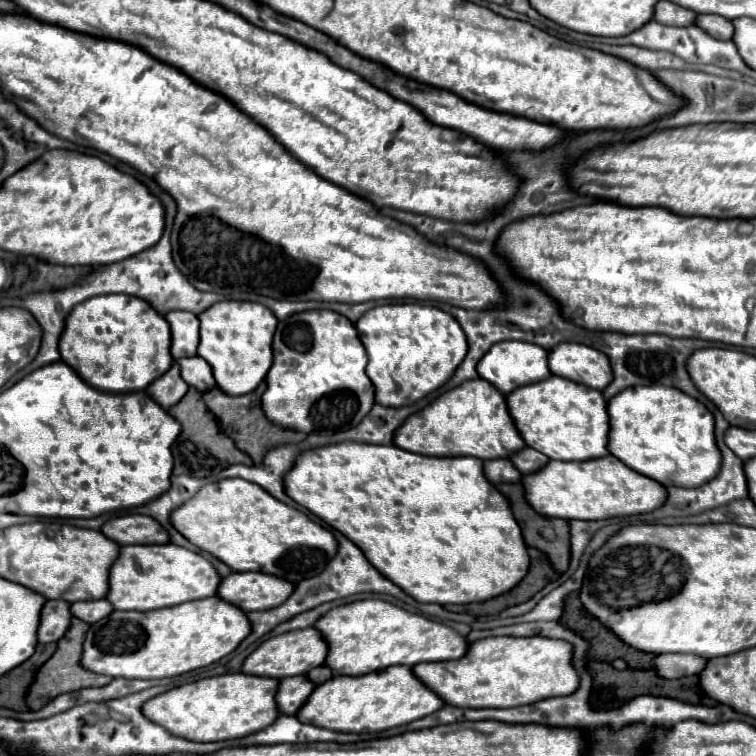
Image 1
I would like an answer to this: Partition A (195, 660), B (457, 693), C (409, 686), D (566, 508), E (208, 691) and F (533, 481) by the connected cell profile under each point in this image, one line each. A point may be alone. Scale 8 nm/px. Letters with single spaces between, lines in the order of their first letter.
A
B
C
D F
E

